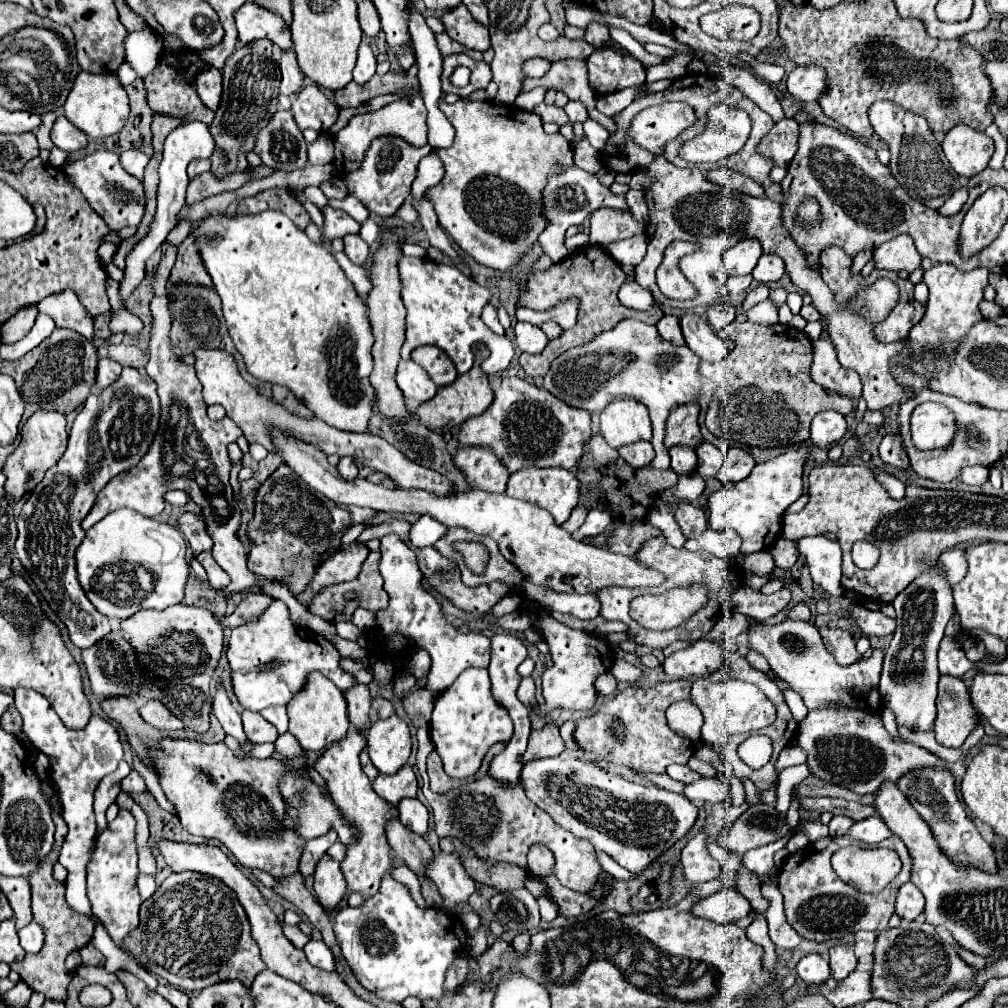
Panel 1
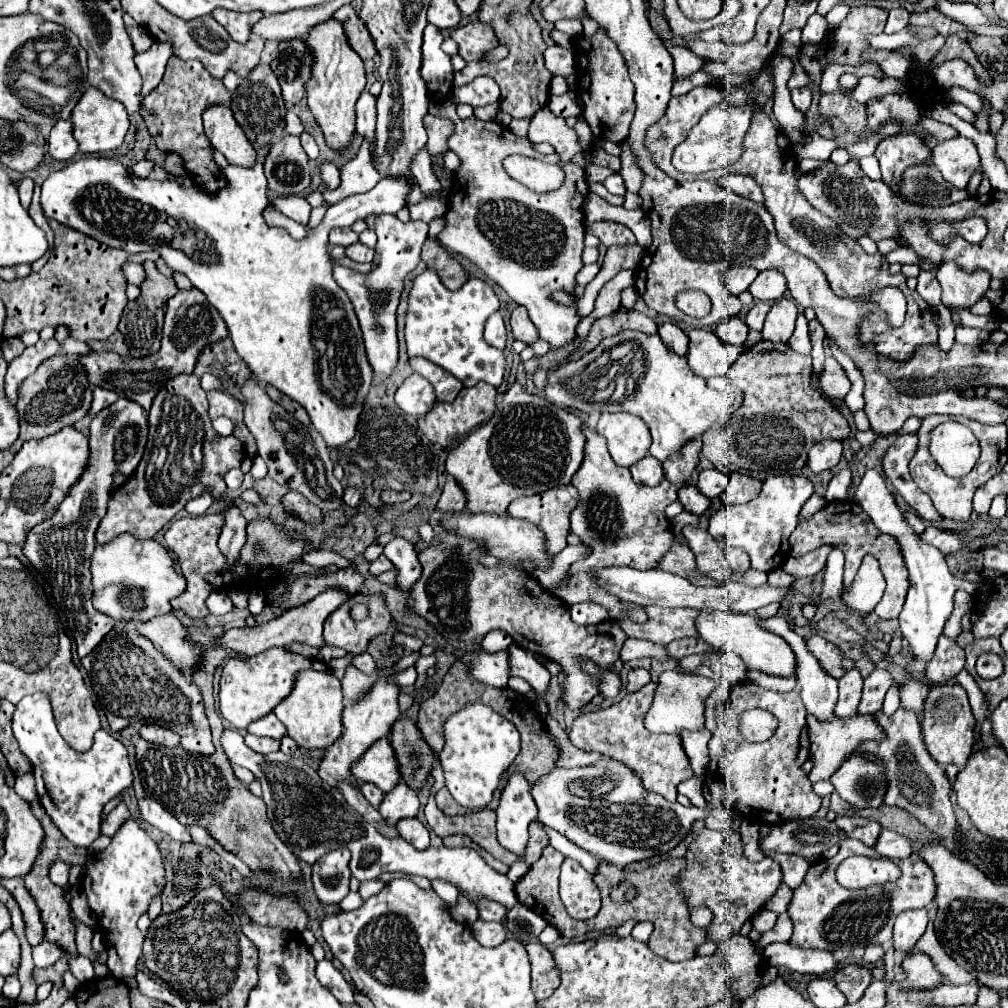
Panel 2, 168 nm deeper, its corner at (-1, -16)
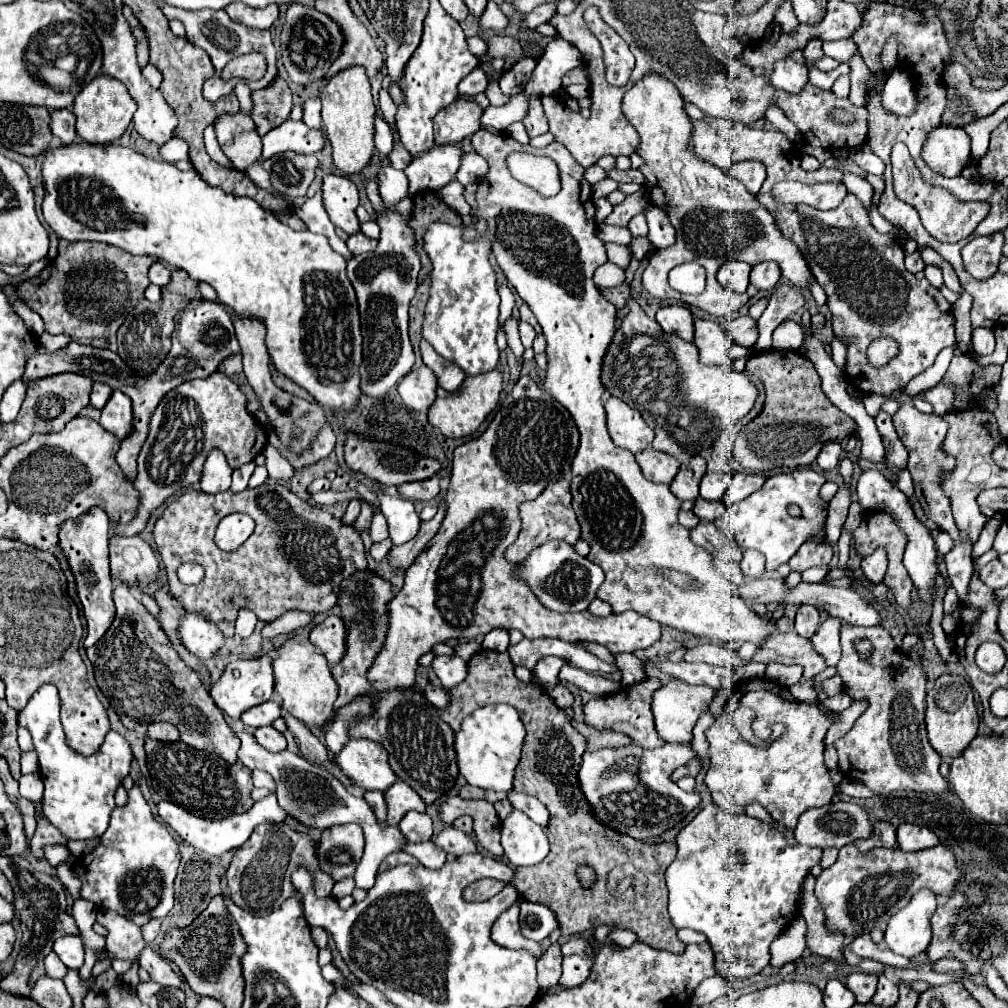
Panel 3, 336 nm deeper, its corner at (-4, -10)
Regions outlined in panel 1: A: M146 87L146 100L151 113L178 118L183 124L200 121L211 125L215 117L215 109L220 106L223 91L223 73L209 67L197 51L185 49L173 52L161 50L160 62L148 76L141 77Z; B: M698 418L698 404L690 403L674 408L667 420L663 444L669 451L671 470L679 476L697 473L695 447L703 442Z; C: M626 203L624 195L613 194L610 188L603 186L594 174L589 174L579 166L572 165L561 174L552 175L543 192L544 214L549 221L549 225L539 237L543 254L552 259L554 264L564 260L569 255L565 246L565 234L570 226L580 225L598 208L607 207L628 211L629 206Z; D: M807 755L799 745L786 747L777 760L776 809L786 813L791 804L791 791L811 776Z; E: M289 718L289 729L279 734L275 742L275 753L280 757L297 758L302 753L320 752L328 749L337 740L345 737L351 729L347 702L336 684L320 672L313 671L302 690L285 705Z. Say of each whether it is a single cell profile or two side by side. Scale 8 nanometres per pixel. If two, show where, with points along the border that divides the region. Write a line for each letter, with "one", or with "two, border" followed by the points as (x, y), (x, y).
A: two, border (208, 68), (195, 78), (193, 85), (199, 99), (214, 111)
B: two, border (694, 447), (678, 444), (668, 450)
C: one
D: two, border (805, 762), (789, 765), (778, 771)
E: two, border (287, 732), (289, 731), (297, 739), (300, 747), (305, 752)

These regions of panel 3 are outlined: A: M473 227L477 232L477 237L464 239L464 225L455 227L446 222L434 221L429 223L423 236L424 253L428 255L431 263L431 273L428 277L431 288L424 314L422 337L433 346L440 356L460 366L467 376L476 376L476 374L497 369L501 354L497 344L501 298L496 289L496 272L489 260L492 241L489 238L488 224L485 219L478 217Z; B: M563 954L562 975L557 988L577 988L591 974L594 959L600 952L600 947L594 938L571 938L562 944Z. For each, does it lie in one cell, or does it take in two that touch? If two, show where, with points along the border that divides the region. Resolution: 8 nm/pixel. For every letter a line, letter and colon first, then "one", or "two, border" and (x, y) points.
A: one
B: two, border (595, 943), (590, 943), (580, 952), (569, 953), (563, 956)

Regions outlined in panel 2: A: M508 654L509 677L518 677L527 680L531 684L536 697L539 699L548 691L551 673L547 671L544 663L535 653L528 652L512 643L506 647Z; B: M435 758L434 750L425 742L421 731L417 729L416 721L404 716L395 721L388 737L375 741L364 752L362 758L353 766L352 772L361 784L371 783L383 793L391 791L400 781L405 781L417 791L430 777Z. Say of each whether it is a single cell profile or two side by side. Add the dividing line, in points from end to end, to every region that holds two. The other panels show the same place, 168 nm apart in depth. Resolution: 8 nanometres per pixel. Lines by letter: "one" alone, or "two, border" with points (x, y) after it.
A: one
B: two, border (389, 736), (396, 758), (402, 780)

